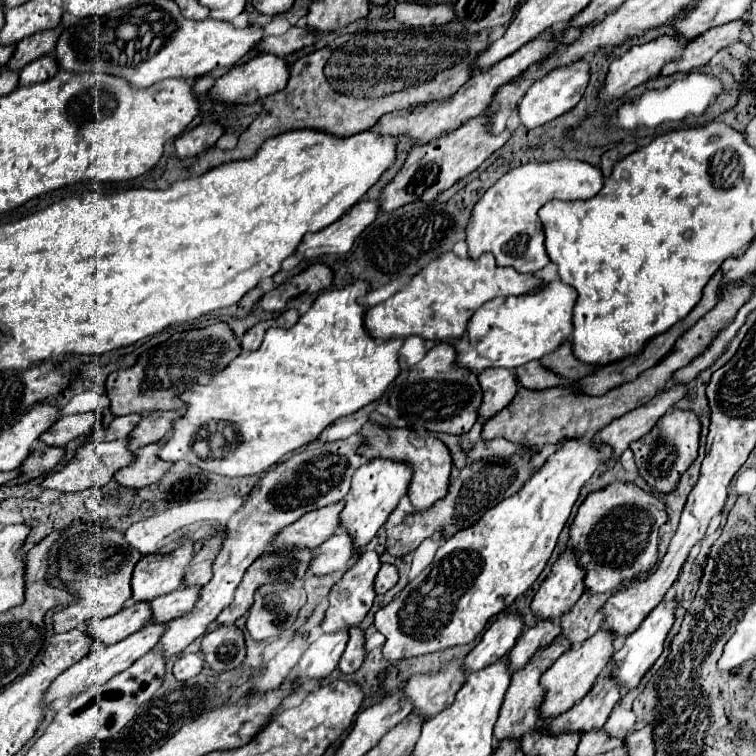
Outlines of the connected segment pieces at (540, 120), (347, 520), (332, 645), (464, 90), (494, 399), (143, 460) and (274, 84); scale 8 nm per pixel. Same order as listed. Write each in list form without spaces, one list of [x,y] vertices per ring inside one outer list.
[[[589,62],[571,64],[569,68],[555,68],[555,72],[547,74],[543,80],[535,82],[531,86],[531,90],[519,102],[517,112],[519,112],[521,124],[531,130],[531,128],[537,128],[545,122],[555,120],[557,116],[569,112],[581,100],[585,88],[587,88],[587,82],[589,82]]]
[[[393,458],[369,460],[355,472],[351,482],[351,492],[345,496],[341,524],[347,528],[347,532],[353,536],[353,542],[359,546],[357,554],[377,534],[377,530],[385,524],[387,516],[393,512],[399,500],[407,494],[411,478],[413,478],[413,468],[407,462]]]
[[[347,630],[317,636],[289,674],[289,680],[325,680],[337,668],[347,638]]]
[[[545,32],[543,36],[539,36],[537,40],[531,40],[527,46],[519,48],[519,52],[503,58],[499,64],[495,64],[493,68],[481,70],[477,74],[473,74],[453,96],[449,96],[447,100],[437,100],[437,102],[429,102],[411,110],[399,110],[399,112],[391,112],[385,114],[373,128],[369,128],[371,132],[377,134],[385,134],[385,136],[409,136],[415,144],[423,144],[423,142],[431,142],[437,140],[449,132],[453,132],[455,128],[459,128],[461,124],[465,124],[467,120],[483,114],[483,110],[487,108],[487,104],[491,104],[491,96],[495,94],[495,90],[511,80],[515,80],[523,70],[527,70],[531,64],[541,62],[549,52],[553,52],[553,46],[547,46],[547,36],[551,36],[549,32]]]
[[[487,368],[479,374],[479,384],[483,388],[483,404],[481,404],[479,422],[483,424],[489,416],[505,408],[515,398],[519,382],[513,370]]]
[[[155,442],[155,444],[139,448],[135,452],[137,460],[115,474],[117,482],[123,486],[131,486],[131,488],[143,488],[143,486],[159,482],[163,474],[167,474],[173,466],[159,458],[161,448],[163,448],[163,442]]]
[[[261,54],[251,58],[245,64],[233,66],[229,72],[225,72],[221,78],[217,78],[217,82],[213,84],[213,88],[209,90],[209,96],[217,102],[227,102],[227,104],[251,104],[257,100],[263,100],[265,96],[271,96],[275,92],[279,92],[279,88],[283,88],[283,84],[287,84],[287,64],[283,58],[271,56],[271,54]]]

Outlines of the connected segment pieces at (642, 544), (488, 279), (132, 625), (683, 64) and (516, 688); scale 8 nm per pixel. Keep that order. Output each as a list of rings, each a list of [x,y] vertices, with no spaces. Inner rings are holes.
[[[617,482],[589,494],[569,528],[573,554],[585,568],[585,590],[603,594],[649,574],[657,564],[659,526],[665,520],[665,504],[635,484]]]
[[[453,252],[443,254],[439,260],[429,262],[413,280],[409,286],[405,286],[401,292],[397,292],[395,296],[391,296],[389,300],[373,306],[367,310],[365,314],[365,326],[369,330],[369,334],[373,338],[407,338],[407,336],[421,336],[425,340],[433,340],[433,342],[447,342],[447,340],[455,340],[461,338],[467,330],[467,322],[473,316],[473,312],[477,308],[481,308],[485,302],[499,298],[499,296],[521,296],[527,294],[531,290],[535,290],[541,284],[541,280],[537,280],[533,274],[519,274],[515,268],[501,268],[495,262],[493,254],[483,254],[479,260],[463,260],[459,256],[455,256]]]
[[[133,602],[131,606],[127,604],[115,616],[109,616],[105,620],[89,620],[87,630],[97,644],[111,646],[131,636],[133,632],[141,630],[151,618],[153,618],[151,602]]]
[[[735,20],[731,24],[723,24],[723,26],[715,26],[707,32],[703,32],[701,36],[697,36],[695,40],[691,40],[683,52],[681,58],[671,60],[661,74],[675,74],[675,72],[689,72],[693,68],[701,68],[705,66],[721,48],[733,46],[741,40],[743,30],[747,28],[745,20]]]
[[[553,642],[547,650],[539,652],[531,664],[527,664],[523,670],[515,672],[513,678],[511,678],[511,684],[505,692],[505,700],[503,700],[503,706],[501,706],[501,712],[499,712],[499,720],[495,724],[495,738],[497,740],[521,740],[525,734],[533,732],[535,730],[535,724],[539,720],[539,714],[537,714],[537,706],[541,702],[541,696],[545,696],[539,686],[539,678],[541,678],[541,672],[547,670],[565,650],[569,648],[567,642],[563,644],[557,644]]]

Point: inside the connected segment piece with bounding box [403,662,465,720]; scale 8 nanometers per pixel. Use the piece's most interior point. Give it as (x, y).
(429, 694)

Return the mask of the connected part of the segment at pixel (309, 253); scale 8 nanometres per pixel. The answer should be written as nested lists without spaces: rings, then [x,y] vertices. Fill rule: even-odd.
[[[359,202],[349,212],[345,212],[337,222],[329,224],[327,228],[307,234],[299,244],[297,252],[301,252],[303,260],[311,260],[325,254],[345,254],[355,244],[357,236],[375,220],[377,216],[377,202]]]

